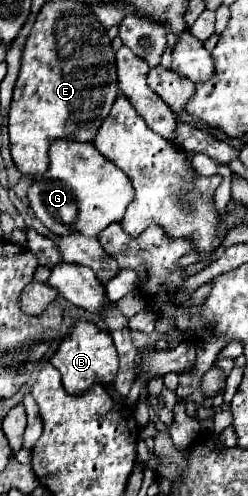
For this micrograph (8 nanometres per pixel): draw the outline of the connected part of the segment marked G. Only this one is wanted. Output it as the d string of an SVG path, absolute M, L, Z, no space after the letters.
M55 140L49 150L49 160L51 162L47 172L35 178L29 188L31 210L49 232L53 232L55 236L67 236L73 232L79 232L83 236L99 236L99 232L103 232L109 224L123 220L125 210L131 204L131 198L135 196L131 180L127 178L127 174L123 174L123 170L113 166L113 162L107 162L107 158L103 158L103 154L99 154L99 150L95 150L93 144Z

